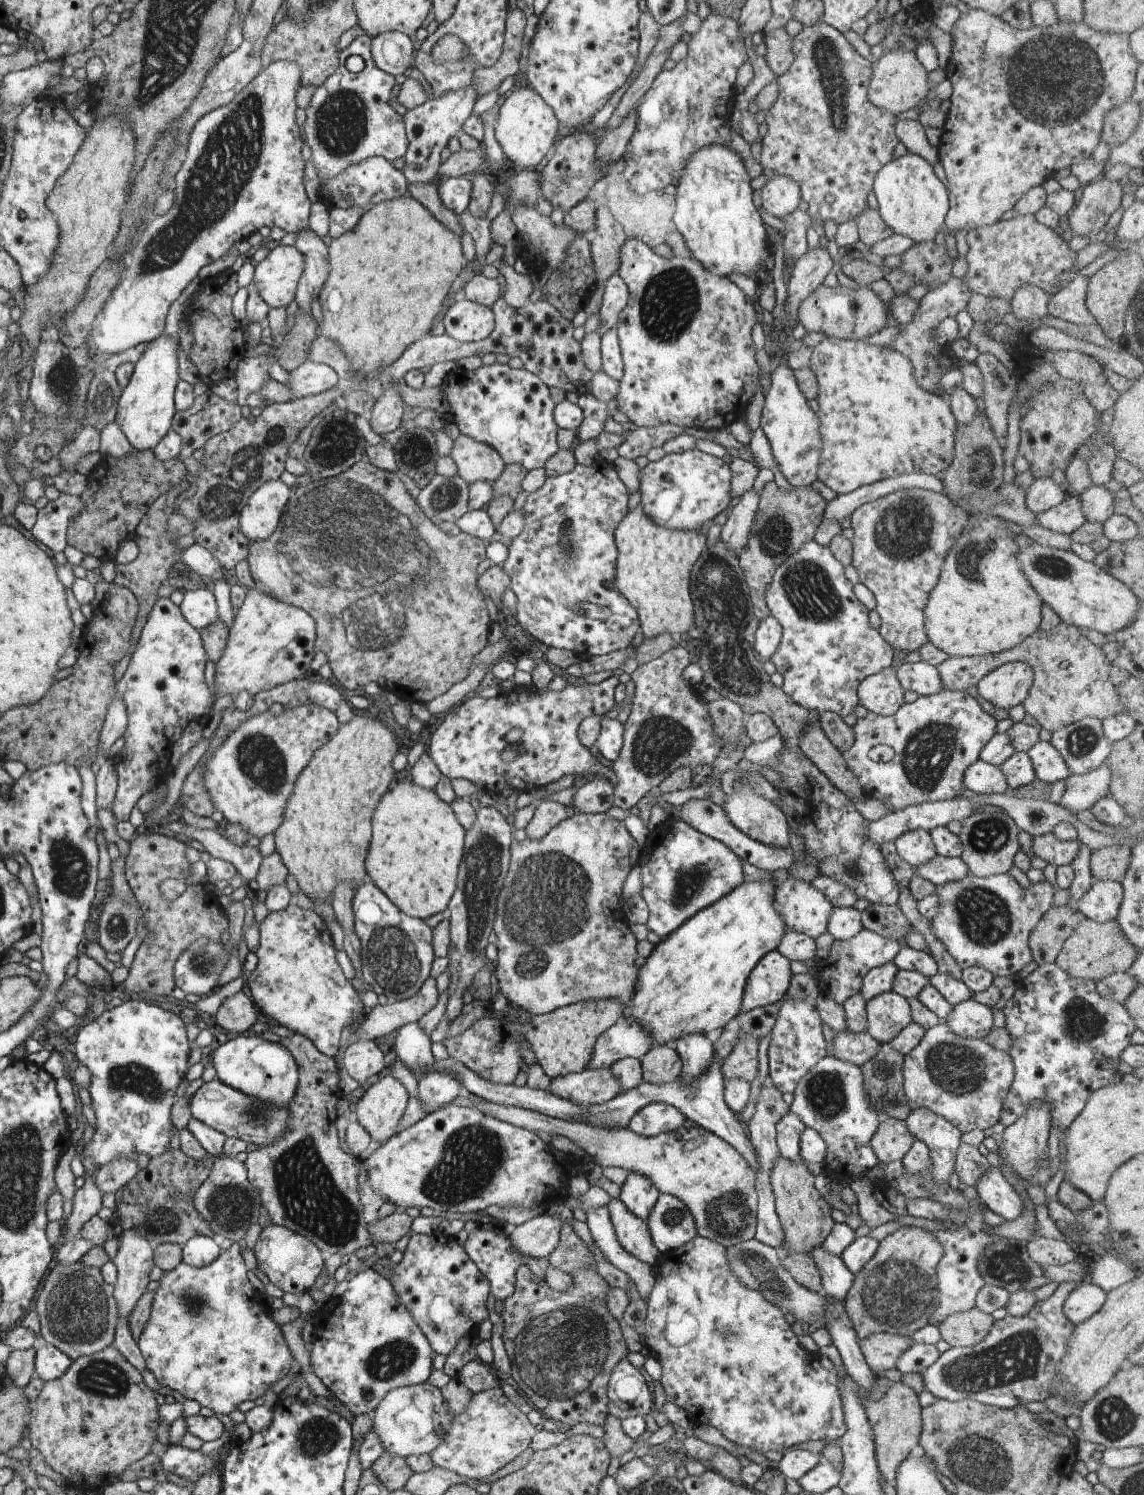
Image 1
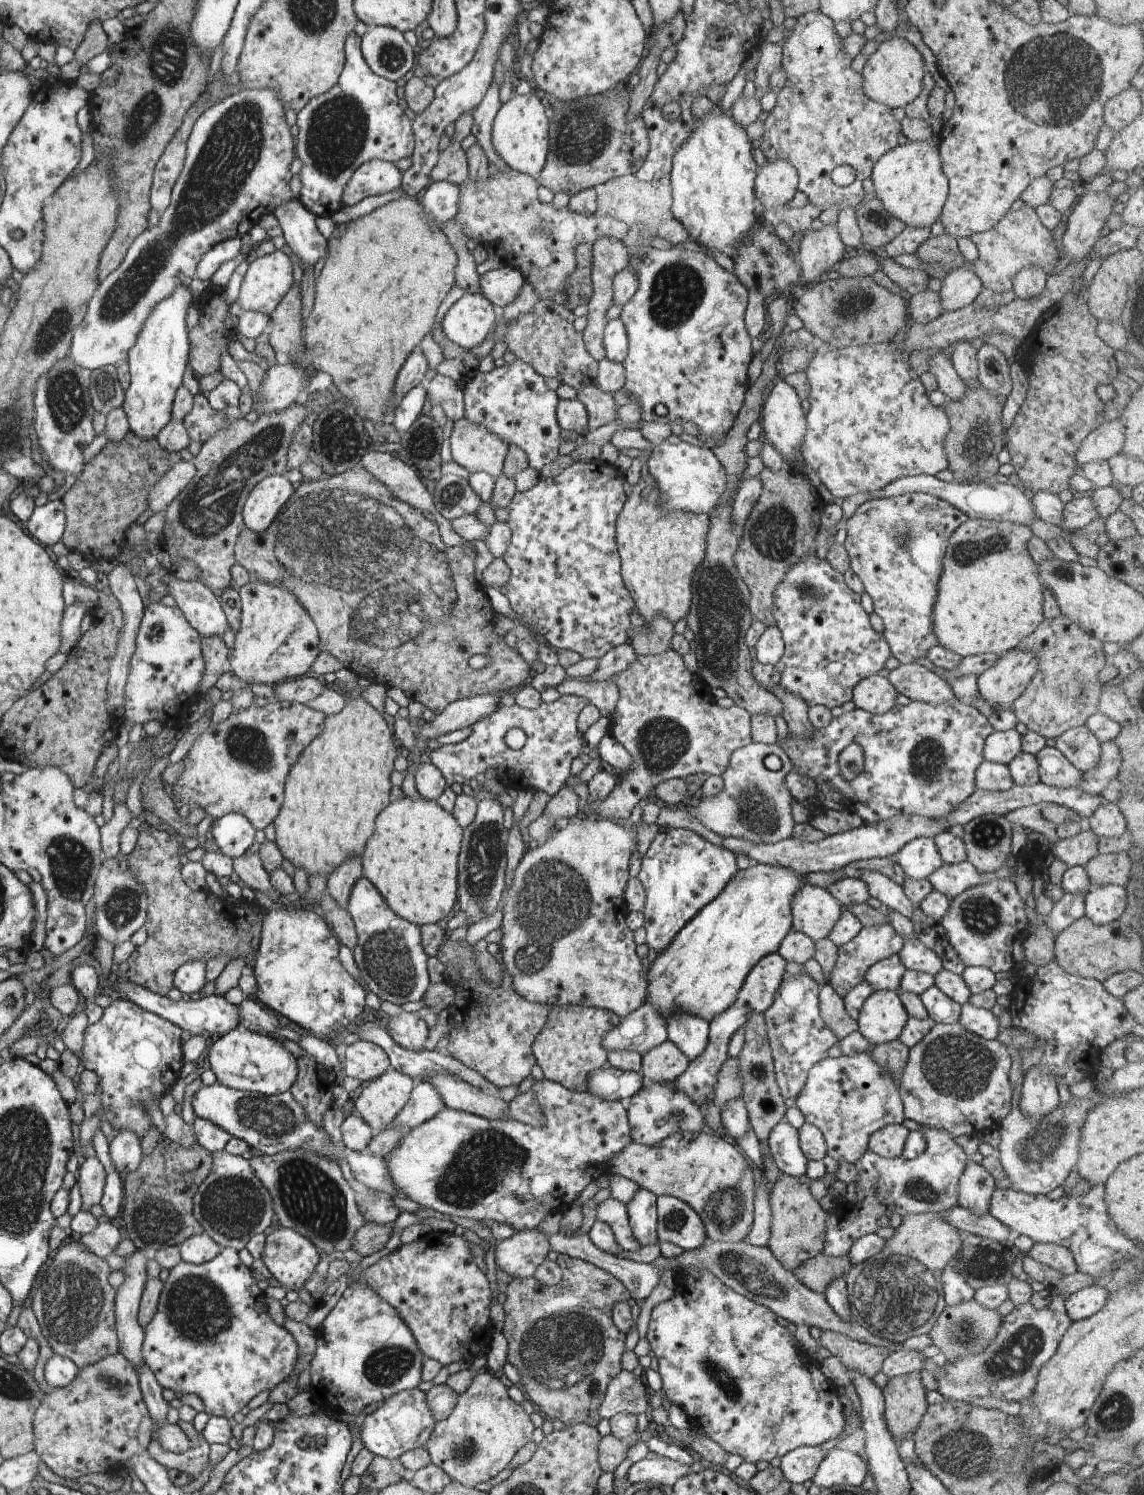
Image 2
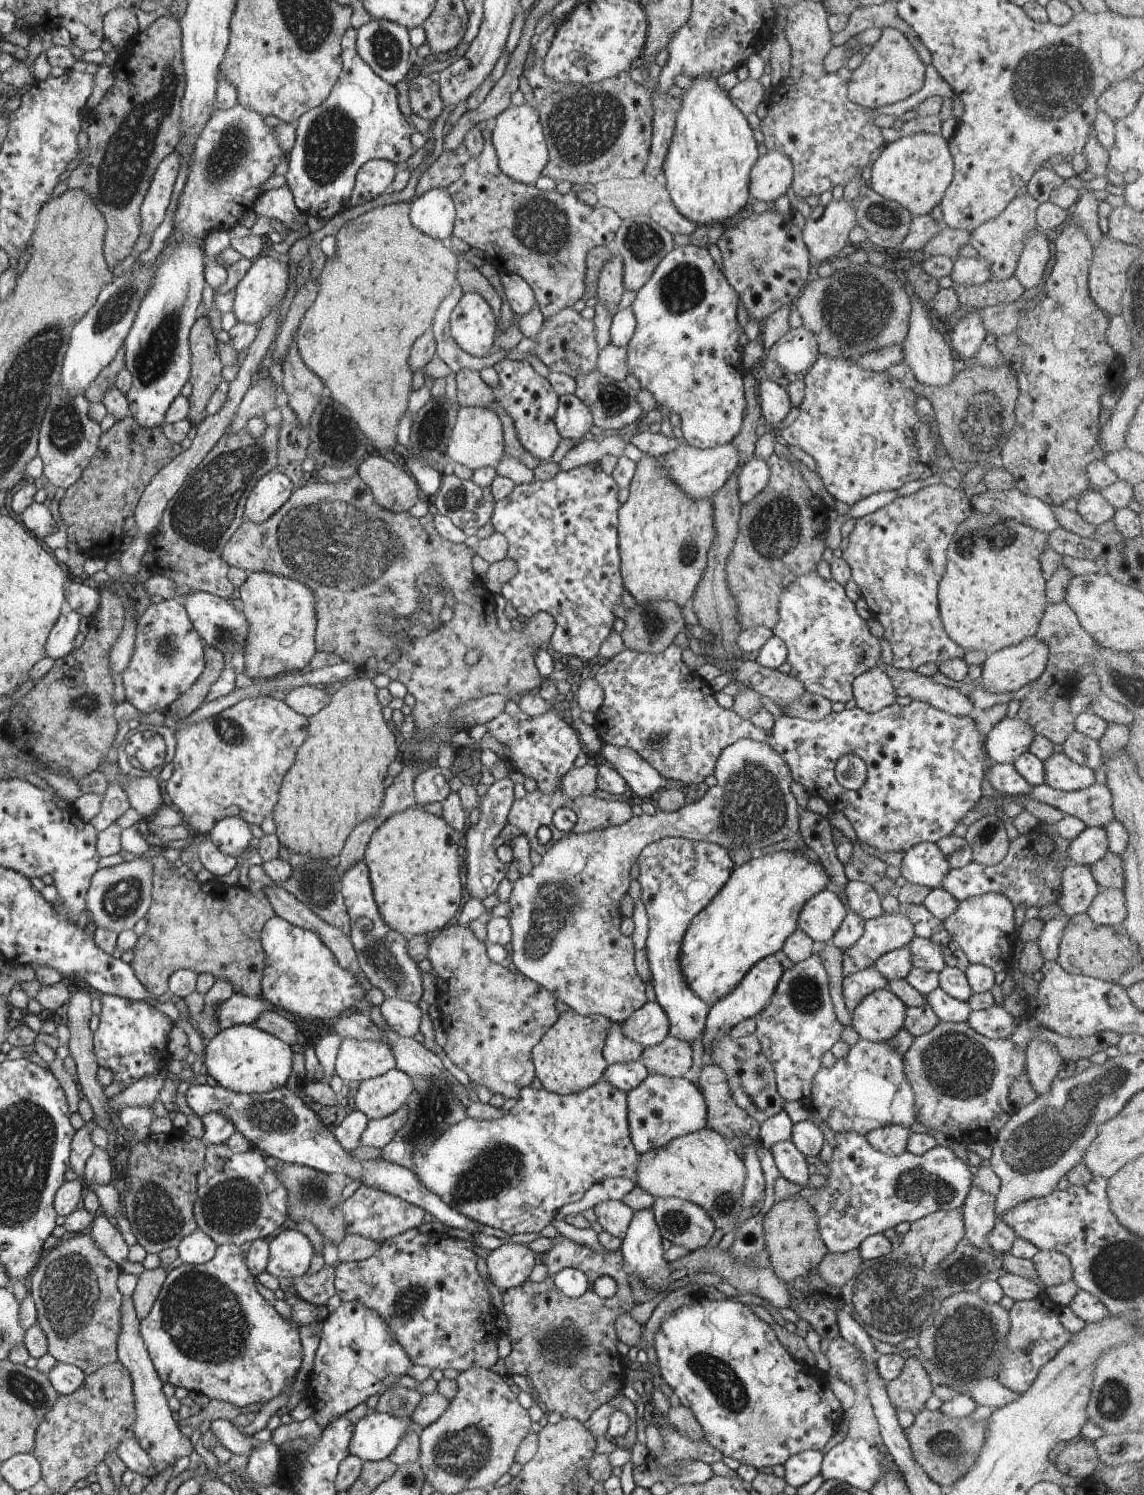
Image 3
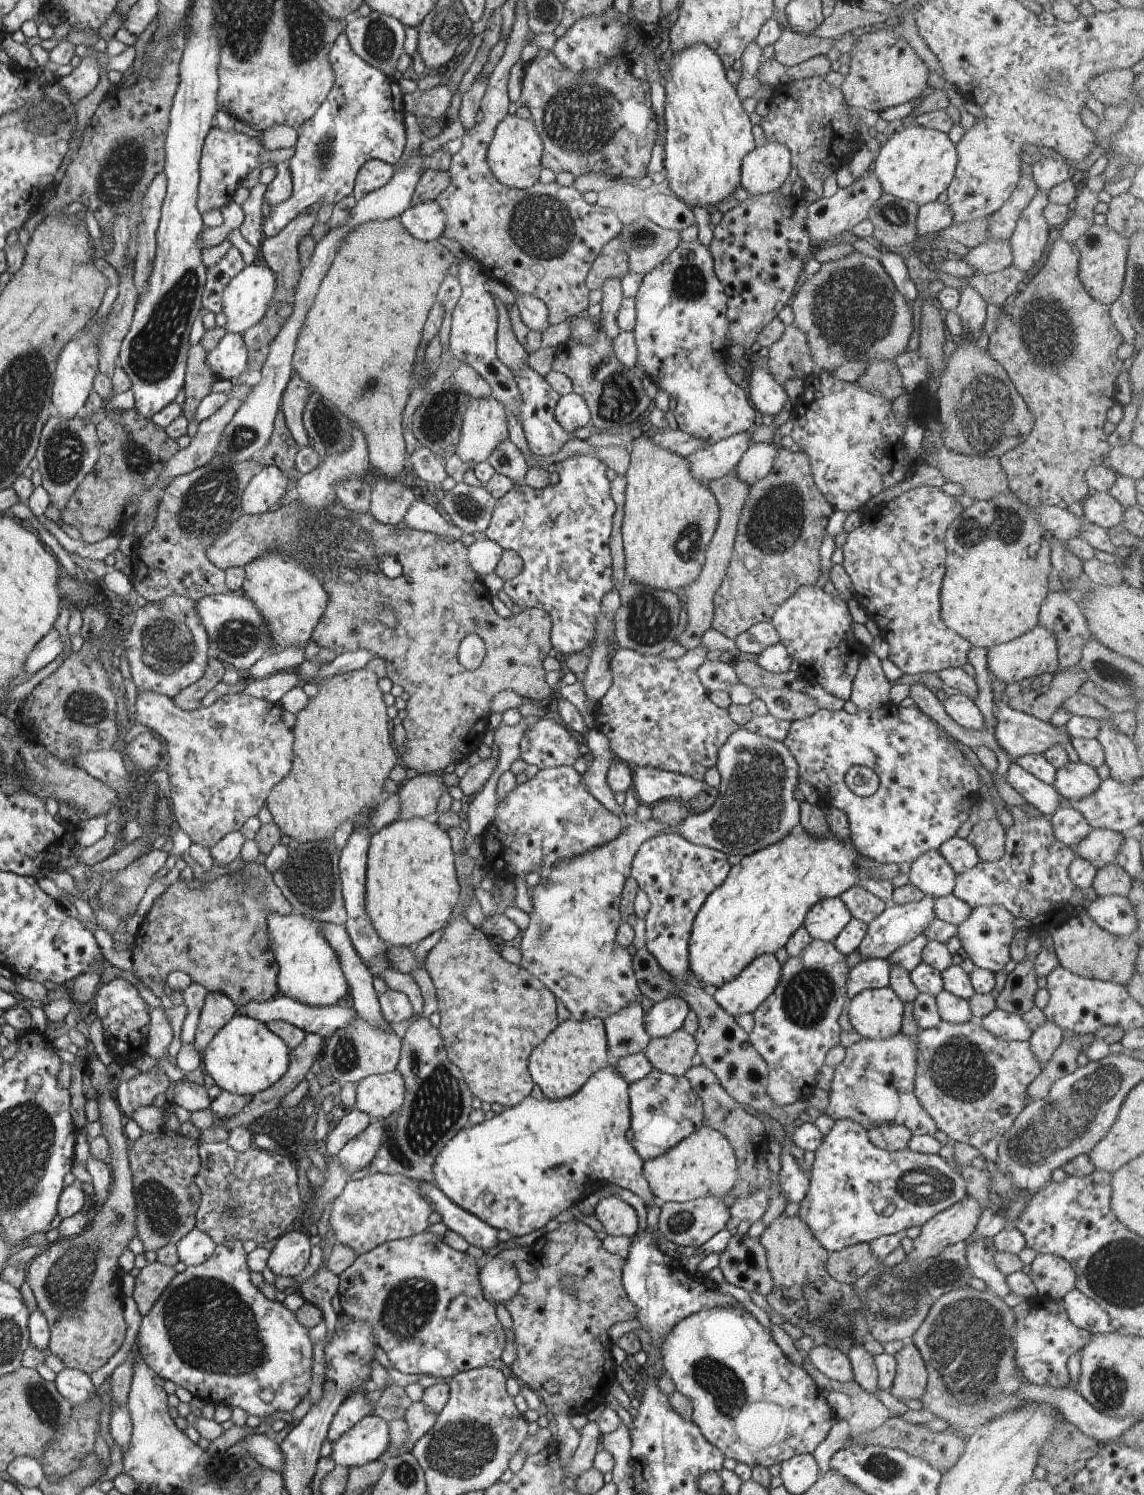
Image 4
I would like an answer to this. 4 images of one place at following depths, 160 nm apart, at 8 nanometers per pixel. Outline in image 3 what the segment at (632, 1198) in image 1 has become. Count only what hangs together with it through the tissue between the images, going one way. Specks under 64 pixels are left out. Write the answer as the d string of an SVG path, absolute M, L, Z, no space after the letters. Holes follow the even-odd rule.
M642 1209L633 1211L632 1220L621 1244L621 1255L623 1256L626 1270L630 1274L636 1274L645 1284L645 1287L657 1290L658 1292L666 1291L670 1284L668 1283L670 1269L667 1267L664 1257L662 1257L664 1252L662 1249L662 1239L652 1209Z

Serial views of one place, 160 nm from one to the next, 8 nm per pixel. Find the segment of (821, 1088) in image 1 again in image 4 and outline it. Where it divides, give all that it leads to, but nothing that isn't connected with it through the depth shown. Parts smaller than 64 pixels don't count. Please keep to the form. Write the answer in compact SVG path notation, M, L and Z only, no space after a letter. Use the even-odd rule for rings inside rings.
M902 1034L882 1040L861 1039L845 1048L844 1060L835 1066L829 1090L828 1113L835 1121L850 1119L866 1130L884 1123L904 1125L913 1135L930 1135L937 1131L934 1119L922 1108L915 1093L916 1040Z

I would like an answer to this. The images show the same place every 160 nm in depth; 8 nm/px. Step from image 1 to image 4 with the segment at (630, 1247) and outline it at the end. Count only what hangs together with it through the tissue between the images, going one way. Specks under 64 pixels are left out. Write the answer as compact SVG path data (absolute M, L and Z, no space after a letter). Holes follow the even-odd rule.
M619 1196L603 1198L595 1206L594 1214L610 1236L631 1238L639 1231L637 1212Z

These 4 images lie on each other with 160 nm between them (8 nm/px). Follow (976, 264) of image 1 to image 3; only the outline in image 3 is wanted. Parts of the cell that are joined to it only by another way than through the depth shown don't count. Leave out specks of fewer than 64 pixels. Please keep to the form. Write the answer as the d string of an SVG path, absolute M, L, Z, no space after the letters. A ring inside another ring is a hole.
M1026 193L1012 200L1010 204L992 221L981 224L975 228L969 236L969 243L978 251L980 257L985 258L991 268L993 281L1001 281L1015 274L1018 259L1027 243L1026 234L1037 228L1037 208L1039 202Z

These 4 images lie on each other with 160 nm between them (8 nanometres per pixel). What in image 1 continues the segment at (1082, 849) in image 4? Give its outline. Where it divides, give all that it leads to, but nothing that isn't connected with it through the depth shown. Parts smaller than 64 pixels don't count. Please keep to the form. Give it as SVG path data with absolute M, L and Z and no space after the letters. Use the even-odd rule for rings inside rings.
M1052 833L1035 836L1032 850L1035 856L1054 866L1070 865L1082 844L1076 841L1061 841Z

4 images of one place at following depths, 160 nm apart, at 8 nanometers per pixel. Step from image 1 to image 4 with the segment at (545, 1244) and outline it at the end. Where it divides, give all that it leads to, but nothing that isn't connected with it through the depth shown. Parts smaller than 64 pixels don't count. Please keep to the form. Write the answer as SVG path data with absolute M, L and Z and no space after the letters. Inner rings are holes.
M499 1257L490 1259L482 1267L479 1281L484 1296L492 1304L495 1304L495 1301L506 1304L519 1291L522 1284L515 1264Z

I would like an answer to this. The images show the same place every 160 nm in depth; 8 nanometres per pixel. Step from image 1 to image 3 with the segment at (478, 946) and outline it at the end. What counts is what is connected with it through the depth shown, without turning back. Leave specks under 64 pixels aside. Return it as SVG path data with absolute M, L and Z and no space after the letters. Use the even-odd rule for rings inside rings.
M509 777L490 785L479 802L481 814L478 822L469 824L464 831L465 848L462 850L464 862L466 862L464 884L468 888L471 898L477 898L481 902L496 892L500 880L506 876L508 870L508 865L498 858L497 848L495 848L497 844L494 840L499 835L508 832L508 815L515 801L514 785Z

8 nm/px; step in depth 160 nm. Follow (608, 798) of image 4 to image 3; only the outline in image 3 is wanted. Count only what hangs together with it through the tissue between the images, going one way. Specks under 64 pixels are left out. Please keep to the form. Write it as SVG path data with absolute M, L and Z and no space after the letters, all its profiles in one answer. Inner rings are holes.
M591 759L583 767L572 767L561 778L561 791L565 793L566 798L575 799L579 796L594 794L594 791L597 789L598 764L598 760Z

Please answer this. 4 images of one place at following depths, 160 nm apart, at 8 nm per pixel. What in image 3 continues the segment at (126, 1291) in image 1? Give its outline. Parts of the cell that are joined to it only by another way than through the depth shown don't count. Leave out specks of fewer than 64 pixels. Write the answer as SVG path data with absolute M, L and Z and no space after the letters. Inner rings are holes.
M131 1296L124 1297L123 1302L123 1330L119 1332L118 1362L126 1366L132 1376L137 1410L134 1438L136 1438L140 1446L152 1457L155 1469L157 1470L157 1474L152 1476L152 1478L155 1478L166 1467L170 1466L170 1464L175 1464L182 1456L189 1455L194 1447L190 1444L190 1438L182 1436L182 1432L178 1430L178 1424L174 1422L174 1418L170 1414L168 1400L166 1400L166 1396L162 1392L164 1382L159 1377L155 1363L147 1351L147 1344L141 1335L140 1318Z

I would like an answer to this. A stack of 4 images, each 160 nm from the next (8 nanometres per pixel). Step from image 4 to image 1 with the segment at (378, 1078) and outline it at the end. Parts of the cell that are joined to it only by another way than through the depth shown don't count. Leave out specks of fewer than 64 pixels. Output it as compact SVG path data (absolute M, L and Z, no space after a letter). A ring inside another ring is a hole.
M391 1074L381 1078L356 1104L352 1115L374 1140L385 1143L399 1132L399 1122L404 1116L409 1094Z

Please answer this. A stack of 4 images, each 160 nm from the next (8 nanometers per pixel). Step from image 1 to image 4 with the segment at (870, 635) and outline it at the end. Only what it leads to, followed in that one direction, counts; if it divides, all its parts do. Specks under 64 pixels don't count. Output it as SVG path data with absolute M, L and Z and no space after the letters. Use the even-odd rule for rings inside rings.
M804 585L797 588L792 596L777 606L770 624L776 629L779 642L786 647L790 658L798 662L798 672L800 676L804 677L804 680L807 680L807 684L820 684L820 688L824 688L823 692L847 701L851 695L853 678L859 668L859 662L864 660L867 653L866 646L854 635L852 622L847 601L842 596L830 595L816 585Z

